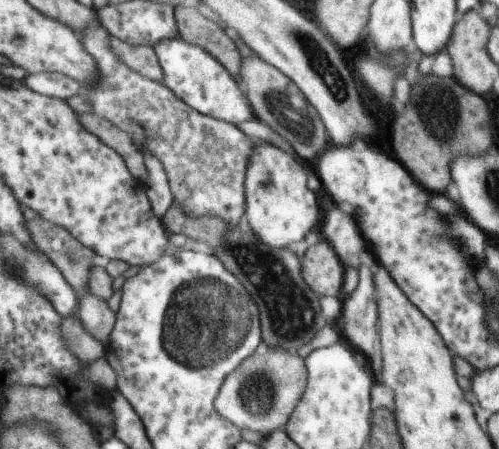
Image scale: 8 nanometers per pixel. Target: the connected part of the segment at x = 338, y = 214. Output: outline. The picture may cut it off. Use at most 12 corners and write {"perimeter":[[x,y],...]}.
{"perimeter":[[329,212],[323,237],[338,257],[359,268],[365,250],[354,214]]}

